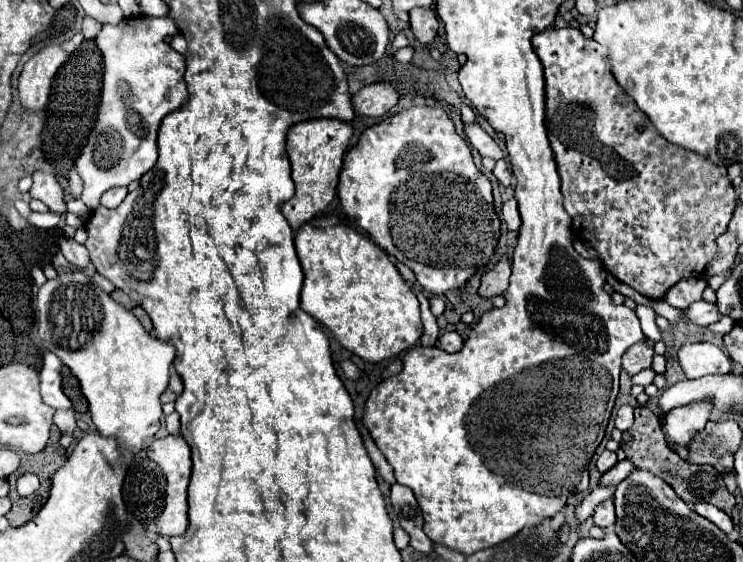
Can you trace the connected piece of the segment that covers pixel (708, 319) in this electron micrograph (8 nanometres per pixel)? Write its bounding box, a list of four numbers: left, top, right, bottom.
[684,300,720,326]

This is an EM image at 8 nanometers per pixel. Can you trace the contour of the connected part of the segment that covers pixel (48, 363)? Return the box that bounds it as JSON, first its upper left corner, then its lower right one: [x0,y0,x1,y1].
[40,352,72,408]

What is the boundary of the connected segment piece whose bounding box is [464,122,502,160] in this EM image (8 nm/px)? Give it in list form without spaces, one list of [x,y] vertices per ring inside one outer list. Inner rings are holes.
[[[464,122],[464,132],[466,132],[470,144],[480,152],[480,156],[490,156],[494,160],[502,158],[500,146],[492,140],[492,136],[478,122],[472,122],[472,124]]]

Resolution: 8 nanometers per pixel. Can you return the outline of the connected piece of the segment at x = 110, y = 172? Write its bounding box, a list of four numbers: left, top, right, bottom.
[76,16,188,210]

